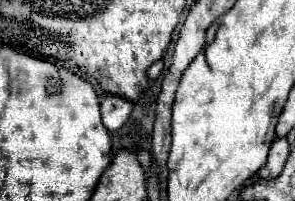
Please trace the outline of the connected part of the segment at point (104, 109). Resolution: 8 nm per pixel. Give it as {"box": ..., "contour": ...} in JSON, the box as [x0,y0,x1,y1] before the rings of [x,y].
{"box":[101,95,133,131],"contour":[[[105,95],[101,99],[101,117],[103,125],[109,131],[117,131],[129,117],[133,109],[133,103],[129,99],[123,99],[119,95]]]}

